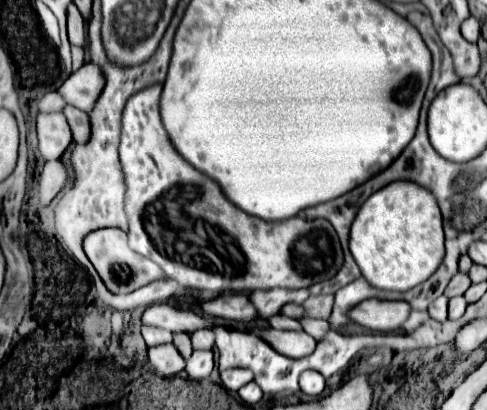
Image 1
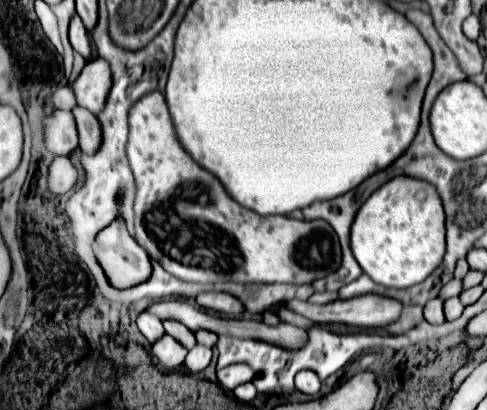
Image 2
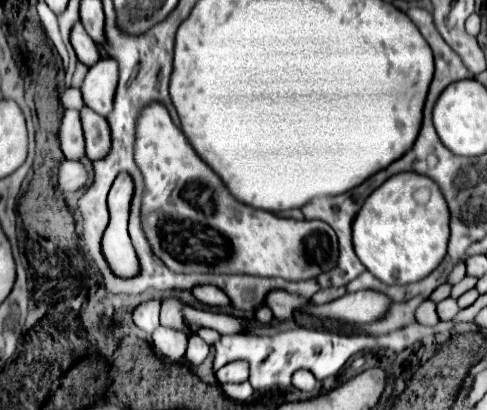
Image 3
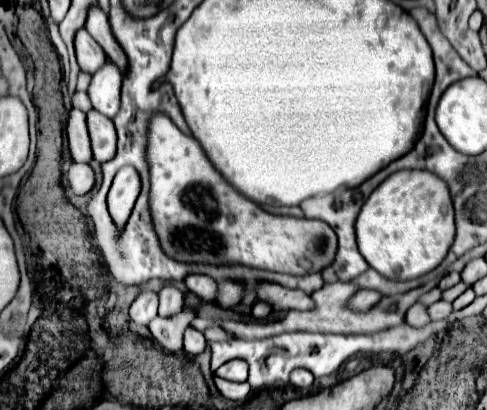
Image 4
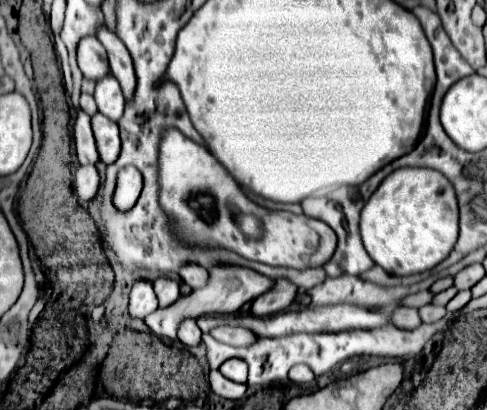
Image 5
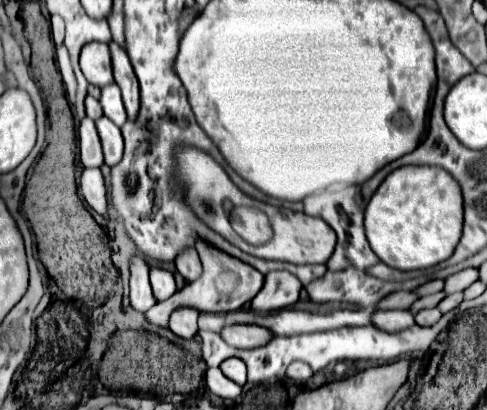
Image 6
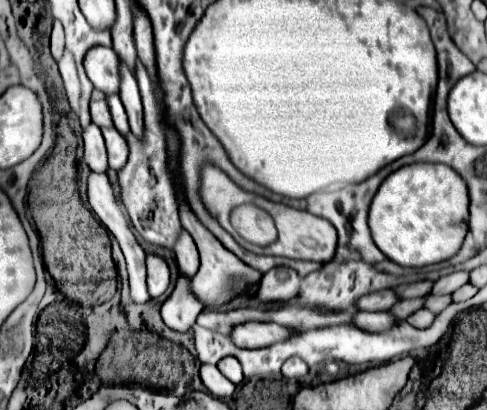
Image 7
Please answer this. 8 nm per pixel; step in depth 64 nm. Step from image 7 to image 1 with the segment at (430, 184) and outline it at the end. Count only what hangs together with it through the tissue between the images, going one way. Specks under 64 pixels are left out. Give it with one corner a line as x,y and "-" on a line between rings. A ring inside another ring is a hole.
392,182
374,192
358,210
350,230
350,252
374,288
406,292
428,280
444,258
442,216
434,196
414,182

